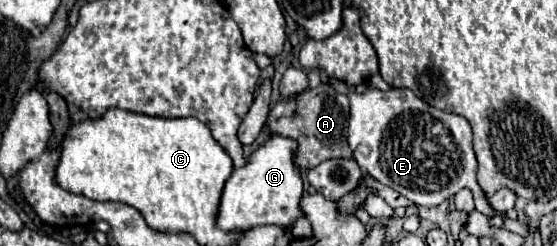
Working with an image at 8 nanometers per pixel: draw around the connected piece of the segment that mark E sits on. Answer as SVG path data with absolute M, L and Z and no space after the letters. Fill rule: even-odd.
M394 87L388 91L370 89L362 95L350 93L348 97L350 97L348 143L362 171L370 173L380 183L392 187L394 191L398 191L400 195L422 207L436 207L444 199L456 195L462 187L472 189L472 193L480 191L476 183L478 163L472 149L472 129L462 115L430 107L408 89L394 89Z

